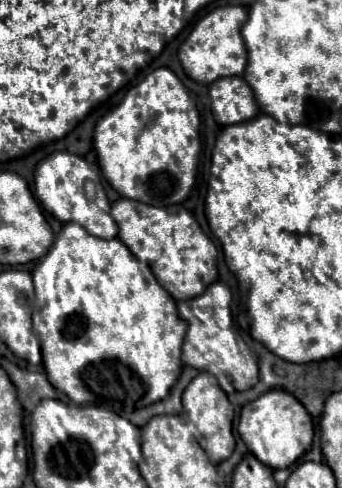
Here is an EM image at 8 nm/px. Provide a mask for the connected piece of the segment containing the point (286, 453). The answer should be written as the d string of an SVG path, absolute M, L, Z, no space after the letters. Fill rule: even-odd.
M272 389L242 407L238 433L244 439L246 447L256 455L256 459L272 469L286 469L294 465L312 445L314 425L304 405L292 393Z

